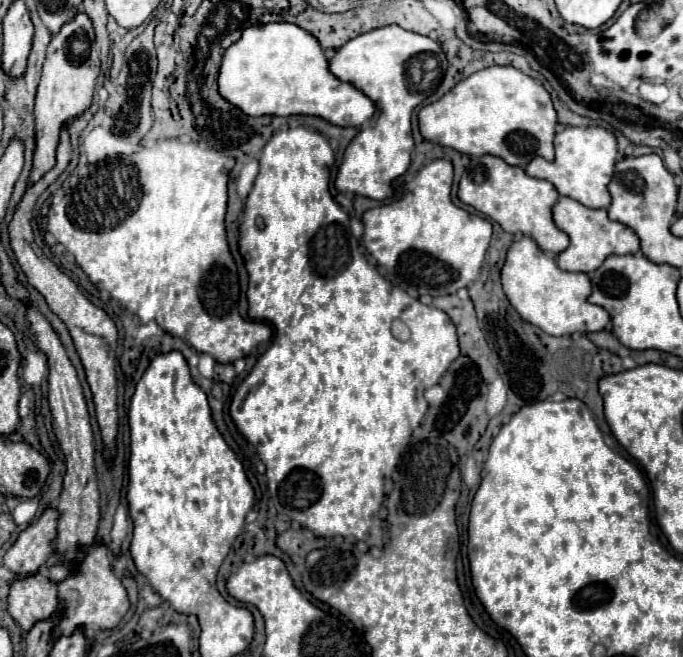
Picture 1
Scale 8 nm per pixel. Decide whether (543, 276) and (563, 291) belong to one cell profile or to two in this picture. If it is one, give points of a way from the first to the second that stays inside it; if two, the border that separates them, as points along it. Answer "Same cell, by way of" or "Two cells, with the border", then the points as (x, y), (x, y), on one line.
Same cell, by way of (556, 285)

